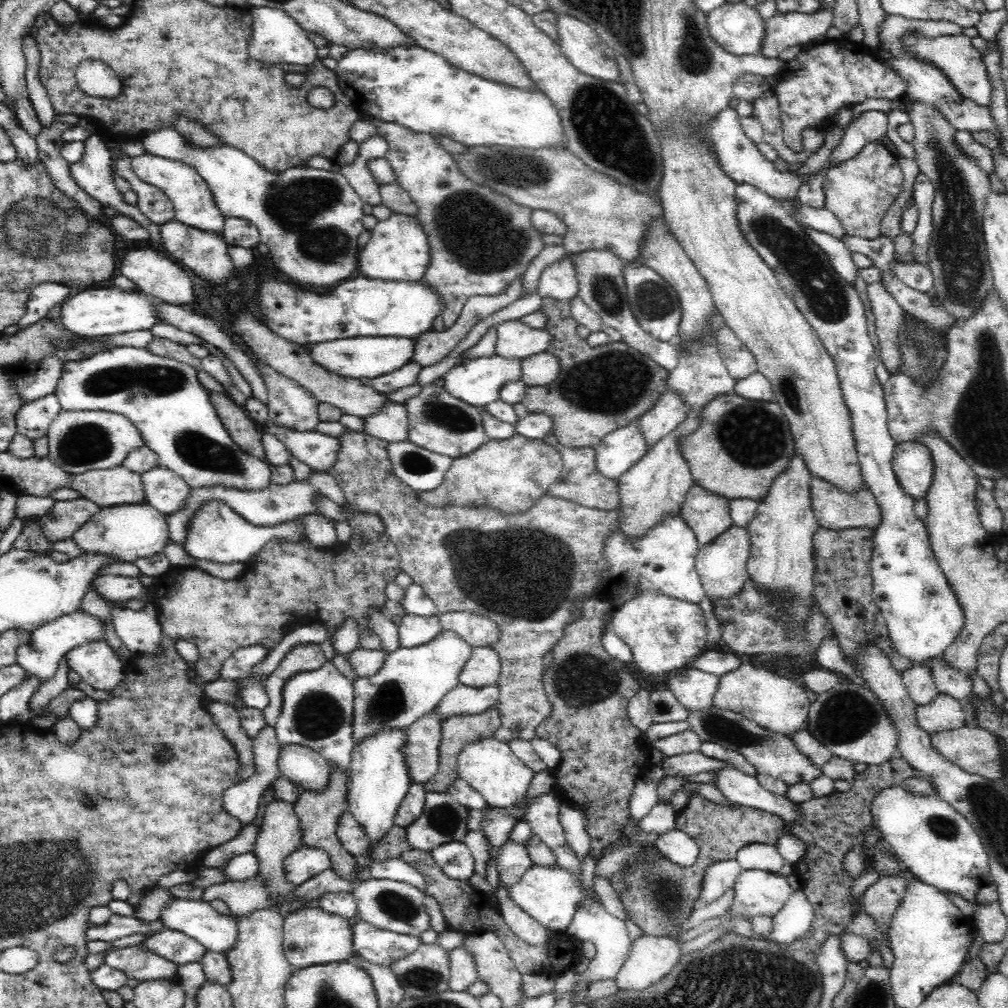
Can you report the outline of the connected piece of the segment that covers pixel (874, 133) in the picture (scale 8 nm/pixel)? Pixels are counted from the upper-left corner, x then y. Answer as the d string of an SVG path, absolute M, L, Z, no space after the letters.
M878 110L860 112L845 127L840 144L831 152L829 158L833 160L833 166L848 162L865 144L872 141L881 142L885 136L891 136L892 130L887 120L887 114Z

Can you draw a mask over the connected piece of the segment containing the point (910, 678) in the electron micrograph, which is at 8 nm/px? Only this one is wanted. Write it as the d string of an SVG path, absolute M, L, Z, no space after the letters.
M914 664L912 669L902 674L902 679L909 698L919 707L925 707L939 694L934 676L924 664Z

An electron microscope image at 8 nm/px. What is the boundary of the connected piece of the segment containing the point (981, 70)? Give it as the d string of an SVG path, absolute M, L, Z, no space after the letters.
M910 29L898 39L901 56L914 58L916 62L933 64L947 76L964 99L973 100L983 107L992 107L993 85L990 84L989 73L986 72L986 65L982 61L983 54L972 44L971 38L961 34L926 37L920 29Z

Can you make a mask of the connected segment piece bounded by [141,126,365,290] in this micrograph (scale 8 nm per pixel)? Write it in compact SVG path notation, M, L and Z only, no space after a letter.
M174 126L148 132L146 136L142 136L141 141L148 154L193 166L210 187L214 203L224 219L233 217L252 222L258 229L261 243L268 247L267 256L271 258L277 274L286 276L286 279L295 285L316 290L333 289L335 285L353 277L359 260L358 237L363 231L364 203L350 185L348 178L341 173L310 168L307 165L284 168L280 173L266 171L254 158L246 156L242 150L234 146L224 146L221 143L212 148L204 148L190 144Z

